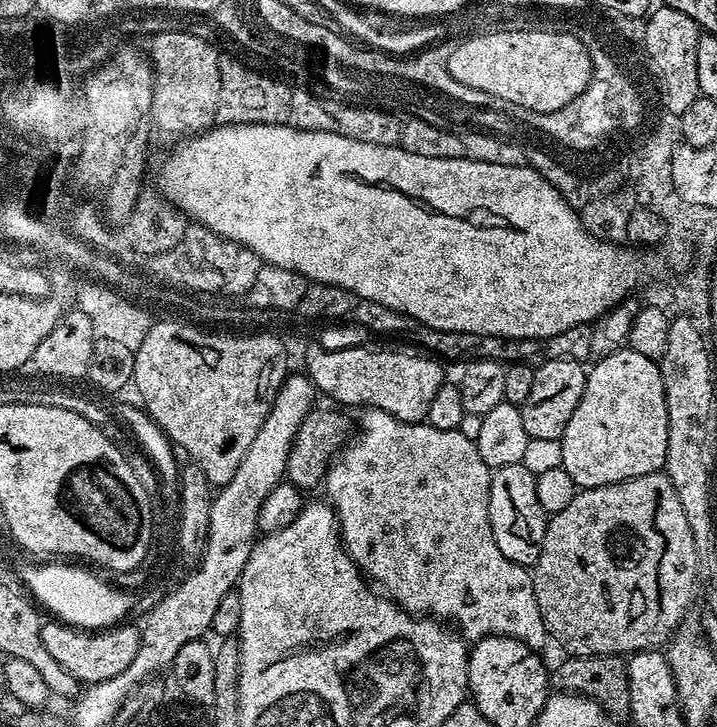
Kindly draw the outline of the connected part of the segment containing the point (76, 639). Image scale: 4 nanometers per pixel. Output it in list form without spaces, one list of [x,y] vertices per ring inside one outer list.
[[[63,622],[54,623],[56,624],[41,623],[42,642],[46,650],[50,650],[54,662],[58,662],[62,670],[74,674],[81,685],[97,684],[106,678],[114,678],[114,674],[122,674],[122,670],[126,670],[126,666],[134,662],[134,654],[138,654],[140,628],[128,624],[129,622],[107,630],[77,630]]]

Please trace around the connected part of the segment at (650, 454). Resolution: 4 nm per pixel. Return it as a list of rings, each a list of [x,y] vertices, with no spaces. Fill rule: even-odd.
[[[625,346],[619,352],[597,359],[592,365],[593,368],[587,369],[588,381],[582,402],[578,402],[578,410],[574,410],[564,436],[559,441],[566,474],[574,478],[577,489],[582,489],[606,486],[661,471],[668,449],[668,415],[659,363]]]

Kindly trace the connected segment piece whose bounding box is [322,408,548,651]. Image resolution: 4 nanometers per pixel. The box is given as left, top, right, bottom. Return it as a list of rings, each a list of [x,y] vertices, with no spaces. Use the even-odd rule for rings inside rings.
[[[364,408],[361,413],[360,433],[357,434],[356,441],[354,436],[351,443],[333,459],[322,481],[322,489],[324,488],[325,494],[328,495],[325,496],[327,503],[332,505],[336,518],[340,521],[340,539],[342,547],[348,552],[348,557],[356,563],[357,568],[369,581],[379,585],[388,599],[395,600],[404,611],[447,622],[458,629],[465,641],[475,642],[486,636],[512,636],[515,640],[522,640],[532,649],[541,651],[545,642],[548,642],[548,635],[542,622],[542,614],[538,610],[538,602],[534,598],[532,573],[525,565],[510,562],[510,558],[506,558],[506,554],[498,550],[498,542],[494,542],[488,517],[492,472],[479,456],[475,439],[471,435],[463,436],[463,431],[460,430],[438,430],[427,422],[408,424],[405,420],[396,420],[381,408]]]

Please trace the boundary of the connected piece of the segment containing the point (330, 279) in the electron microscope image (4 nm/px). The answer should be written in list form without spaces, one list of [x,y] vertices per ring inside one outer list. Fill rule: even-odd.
[[[224,122],[224,123],[222,123],[222,124],[223,124],[223,125],[222,125],[222,126],[221,126],[221,128],[212,128],[212,129],[210,129],[210,130],[209,130],[209,132],[204,132],[204,133],[202,133],[202,134],[201,134],[201,136],[192,136],[192,135],[189,135],[189,136],[188,136],[188,137],[187,137],[187,138],[184,138],[184,139],[188,139],[188,138],[189,138],[189,140],[184,140],[184,141],[182,141],[182,142],[181,142],[181,144],[180,144],[180,145],[178,145],[178,146],[177,146],[177,148],[176,148],[176,149],[174,149],[174,150],[173,150],[173,152],[172,152],[172,153],[170,153],[170,154],[169,154],[169,156],[168,156],[168,161],[166,161],[166,162],[165,162],[165,164],[164,164],[164,165],[162,165],[162,166],[161,166],[161,168],[160,168],[160,188],[161,188],[161,190],[162,190],[162,191],[164,191],[164,196],[165,196],[165,198],[166,198],[166,199],[165,199],[165,198],[164,198],[164,196],[163,196],[163,199],[164,199],[164,200],[165,200],[165,201],[167,201],[167,203],[168,203],[168,204],[169,204],[169,205],[172,205],[172,206],[173,206],[173,207],[174,207],[174,209],[176,209],[176,210],[179,210],[179,211],[180,211],[180,212],[181,212],[181,213],[183,213],[183,215],[184,215],[184,216],[185,216],[185,217],[187,217],[187,219],[188,219],[188,220],[189,220],[189,221],[192,221],[192,222],[194,222],[194,220],[197,220],[197,222],[198,222],[198,223],[200,223],[200,224],[205,224],[205,226],[206,226],[206,227],[208,227],[208,228],[209,228],[209,230],[210,230],[210,231],[212,231],[212,232],[217,232],[217,234],[218,234],[218,235],[216,235],[216,236],[217,236],[217,237],[220,237],[220,238],[223,238],[223,239],[224,239],[224,240],[225,240],[225,241],[232,241],[232,242],[233,242],[233,243],[235,243],[235,244],[241,244],[241,246],[243,246],[243,247],[244,247],[244,248],[249,248],[249,249],[250,249],[250,250],[251,250],[251,251],[254,251],[254,252],[256,252],[256,253],[257,253],[257,255],[259,255],[259,256],[260,256],[260,259],[261,259],[261,261],[263,261],[263,263],[264,263],[264,264],[265,264],[265,265],[272,265],[272,266],[274,266],[274,267],[284,267],[284,268],[285,268],[285,269],[286,269],[286,270],[290,270],[290,271],[294,271],[294,272],[297,272],[297,273],[298,273],[298,274],[299,274],[299,275],[302,275],[302,276],[304,276],[304,277],[305,277],[305,279],[306,279],[306,280],[307,280],[307,281],[309,281],[309,282],[315,282],[315,283],[317,283],[317,284],[333,284],[333,285],[334,285],[334,286],[338,286],[338,287],[339,287],[339,288],[345,288],[345,290],[346,290],[346,291],[347,291],[347,292],[350,292],[350,293],[352,293],[352,295],[353,295],[353,297],[356,297],[356,298],[359,298],[359,299],[361,299],[361,300],[373,300],[373,301],[374,301],[374,302],[378,302],[378,303],[379,303],[379,304],[381,304],[381,305],[382,305],[382,306],[386,306],[386,307],[387,307],[387,308],[389,308],[389,309],[390,309],[390,310],[394,310],[394,311],[395,311],[395,312],[403,312],[403,313],[404,313],[404,315],[405,315],[405,316],[407,316],[407,317],[408,317],[408,319],[409,319],[409,321],[416,321],[416,322],[418,322],[418,323],[420,323],[420,324],[422,324],[422,325],[423,325],[423,327],[426,327],[426,328],[437,328],[437,329],[438,329],[438,330],[440,330],[440,331],[454,331],[454,332],[473,332],[473,334],[475,334],[475,335],[476,335],[476,336],[478,336],[478,337],[481,337],[481,336],[505,336],[505,337],[506,337],[506,338],[518,338],[518,339],[519,339],[519,340],[539,340],[539,341],[541,341],[541,342],[545,342],[545,341],[547,341],[547,340],[549,340],[549,338],[550,338],[550,337],[551,337],[551,336],[554,336],[554,335],[558,335],[558,334],[562,334],[562,333],[563,333],[563,332],[564,332],[564,331],[568,331],[568,330],[570,330],[570,329],[571,329],[571,328],[576,328],[576,327],[578,327],[578,326],[580,326],[580,325],[591,325],[591,323],[592,323],[592,321],[593,321],[593,320],[597,320],[597,319],[598,319],[598,317],[600,317],[600,316],[601,316],[601,315],[602,315],[602,314],[603,314],[603,313],[606,313],[606,312],[609,312],[609,311],[610,311],[610,310],[611,310],[611,308],[614,308],[614,307],[616,307],[616,305],[617,305],[617,304],[619,304],[619,303],[621,303],[621,301],[623,301],[623,300],[624,300],[624,299],[625,299],[625,297],[627,297],[627,296],[624,296],[624,295],[626,295],[626,294],[627,294],[627,292],[628,292],[628,291],[633,291],[633,288],[634,288],[634,285],[632,285],[632,283],[631,283],[631,282],[630,282],[630,265],[631,265],[631,264],[632,264],[632,259],[630,259],[630,251],[628,251],[628,250],[625,250],[625,249],[624,249],[624,248],[623,248],[623,247],[620,247],[620,246],[617,246],[617,245],[615,245],[615,244],[613,244],[613,243],[608,243],[608,242],[607,242],[607,241],[605,241],[605,240],[599,240],[599,238],[598,238],[598,237],[594,237],[594,236],[591,236],[591,235],[590,235],[590,234],[589,234],[589,233],[588,233],[588,232],[587,232],[587,230],[586,230],[586,229],[584,229],[584,228],[583,228],[583,222],[581,222],[581,220],[580,220],[580,217],[579,217],[579,215],[578,215],[578,212],[577,212],[577,209],[575,209],[575,208],[572,208],[572,207],[571,207],[571,205],[569,205],[569,204],[568,204],[568,203],[567,203],[567,201],[565,201],[565,200],[564,200],[564,196],[563,196],[563,194],[561,194],[561,193],[560,193],[560,192],[559,192],[559,190],[557,190],[557,189],[556,189],[556,188],[555,188],[555,186],[554,186],[554,185],[552,185],[552,184],[551,184],[551,183],[550,183],[550,182],[548,182],[548,181],[547,181],[547,180],[546,180],[546,178],[544,178],[544,177],[543,177],[543,176],[542,176],[542,174],[541,174],[541,173],[540,173],[540,172],[537,172],[537,171],[536,171],[536,170],[535,170],[535,169],[533,169],[533,168],[529,168],[529,167],[524,167],[524,166],[522,166],[522,165],[516,165],[516,166],[508,166],[508,165],[491,165],[491,164],[490,164],[490,162],[484,162],[484,161],[482,161],[482,160],[471,160],[471,159],[467,159],[467,158],[465,158],[465,157],[464,157],[464,156],[459,156],[459,157],[458,157],[458,158],[446,158],[446,157],[445,157],[445,156],[423,156],[423,155],[422,155],[422,154],[410,154],[410,153],[409,153],[409,152],[408,152],[408,151],[406,151],[406,150],[405,150],[405,148],[402,148],[402,147],[399,147],[399,146],[397,146],[397,147],[395,147],[395,148],[391,148],[391,147],[390,147],[390,146],[374,146],[374,145],[373,145],[373,144],[367,144],[367,143],[366,143],[366,142],[358,142],[358,141],[357,141],[357,140],[351,140],[351,139],[350,139],[350,138],[346,138],[346,137],[345,137],[345,136],[340,136],[340,135],[339,135],[339,134],[337,134],[337,133],[336,133],[336,132],[333,132],[333,131],[329,131],[329,132],[306,132],[306,131],[304,131],[304,130],[302,130],[302,129],[300,129],[300,128],[295,128],[295,127],[293,127],[293,126],[287,126],[287,125],[286,125],[286,124],[285,124],[285,123],[282,123],[282,122],[277,122],[277,123],[273,123],[273,124],[231,124],[231,123],[229,123],[229,122]]]

